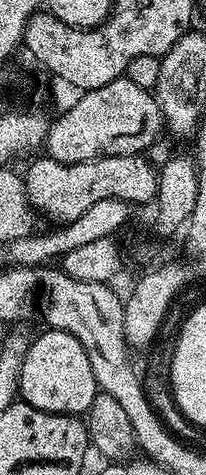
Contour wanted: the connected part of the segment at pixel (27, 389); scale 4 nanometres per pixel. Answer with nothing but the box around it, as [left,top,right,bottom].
[19,328,98,414]

